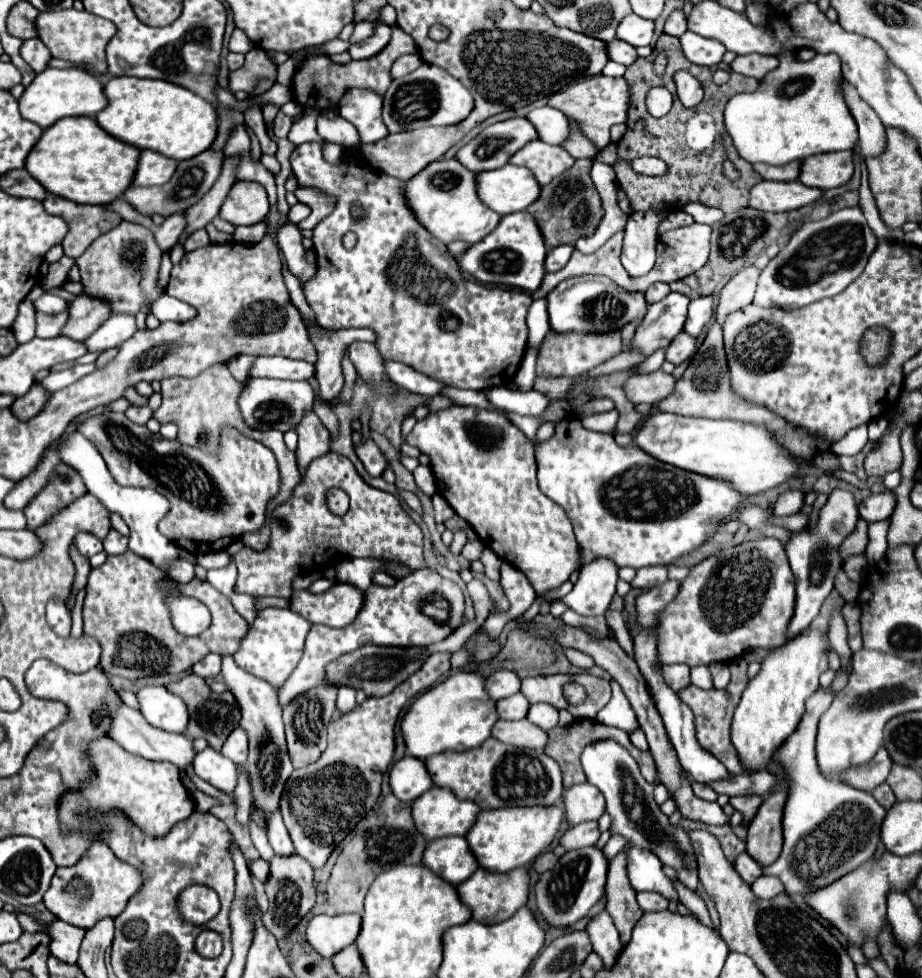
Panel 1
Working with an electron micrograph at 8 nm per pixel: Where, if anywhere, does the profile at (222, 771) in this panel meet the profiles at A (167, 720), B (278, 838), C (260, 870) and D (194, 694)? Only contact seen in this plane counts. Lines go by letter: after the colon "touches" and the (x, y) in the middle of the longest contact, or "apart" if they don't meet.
A: apart
B: apart
C: apart
D: touches (214, 748)

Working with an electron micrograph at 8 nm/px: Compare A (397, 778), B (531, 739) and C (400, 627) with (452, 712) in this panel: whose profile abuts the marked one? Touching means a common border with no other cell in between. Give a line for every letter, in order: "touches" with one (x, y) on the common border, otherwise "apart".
A: touches (416, 757)
B: touches (492, 727)
C: apart

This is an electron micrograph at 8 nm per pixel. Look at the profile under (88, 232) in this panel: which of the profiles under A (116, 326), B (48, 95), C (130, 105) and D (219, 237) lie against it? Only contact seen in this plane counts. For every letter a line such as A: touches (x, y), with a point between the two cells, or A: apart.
A: apart
B: apart
C: apart
D: apart

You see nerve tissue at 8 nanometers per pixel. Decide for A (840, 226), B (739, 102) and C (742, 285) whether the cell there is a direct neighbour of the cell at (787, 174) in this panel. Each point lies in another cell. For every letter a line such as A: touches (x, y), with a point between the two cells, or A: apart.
A: apart
B: touches (775, 164)
C: apart

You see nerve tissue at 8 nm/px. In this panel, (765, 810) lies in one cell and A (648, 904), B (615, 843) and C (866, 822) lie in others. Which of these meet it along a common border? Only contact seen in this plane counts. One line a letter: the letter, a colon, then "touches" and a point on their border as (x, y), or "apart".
A: apart
B: apart
C: touches (782, 828)

